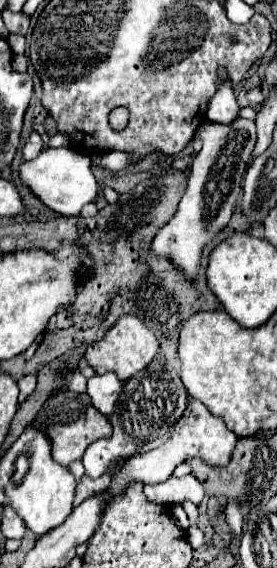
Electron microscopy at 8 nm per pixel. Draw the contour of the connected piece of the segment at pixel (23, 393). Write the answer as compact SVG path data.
M24 375L22 379L18 379L18 387L20 387L20 403L36 389L36 375Z

